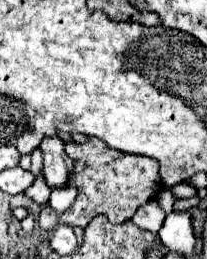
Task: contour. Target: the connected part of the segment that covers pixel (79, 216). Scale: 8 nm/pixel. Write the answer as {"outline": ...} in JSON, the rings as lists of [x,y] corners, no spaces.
{"outline":[[[89,139],[87,143],[65,143],[67,155],[73,159],[73,173],[69,177],[69,185],[77,187],[77,199],[75,203],[63,211],[57,213],[51,205],[41,207],[39,223],[43,231],[53,231],[59,225],[69,227],[87,227],[87,223],[95,215],[107,215],[113,223],[117,217],[133,217],[133,213],[161,191],[163,183],[159,177],[159,161],[153,161],[143,155],[129,155],[111,149],[101,139]]]}

